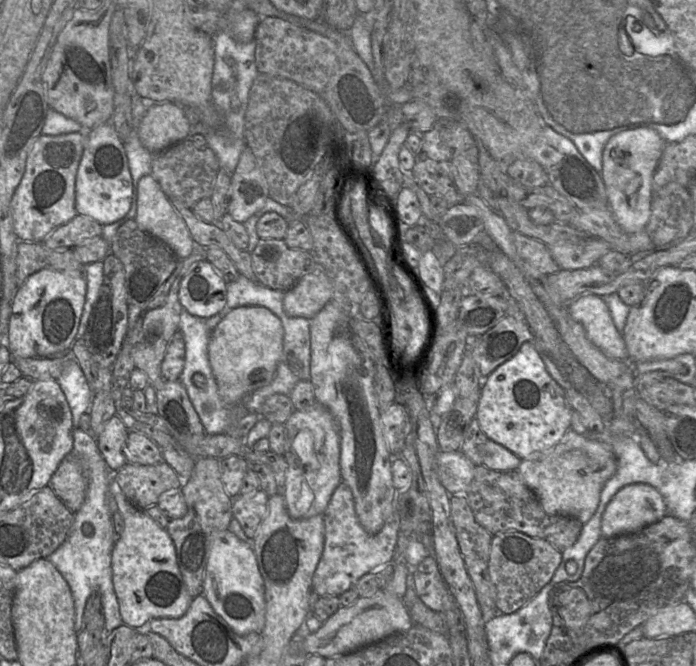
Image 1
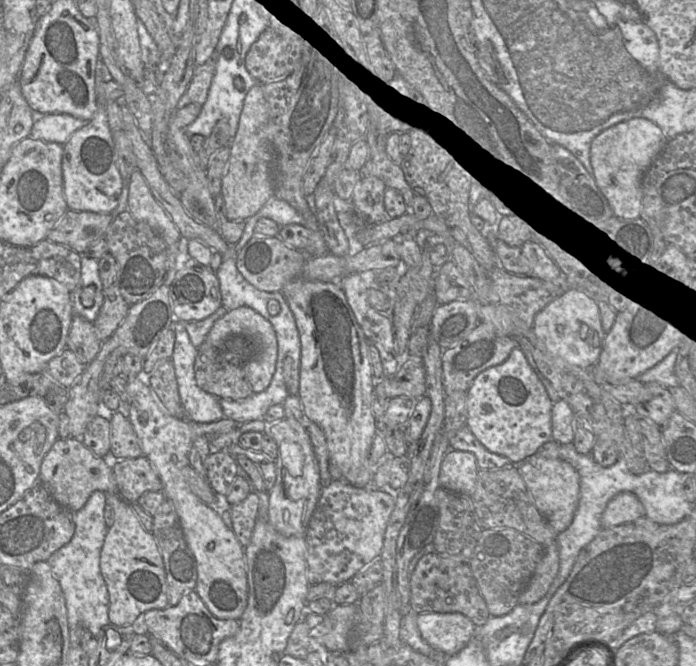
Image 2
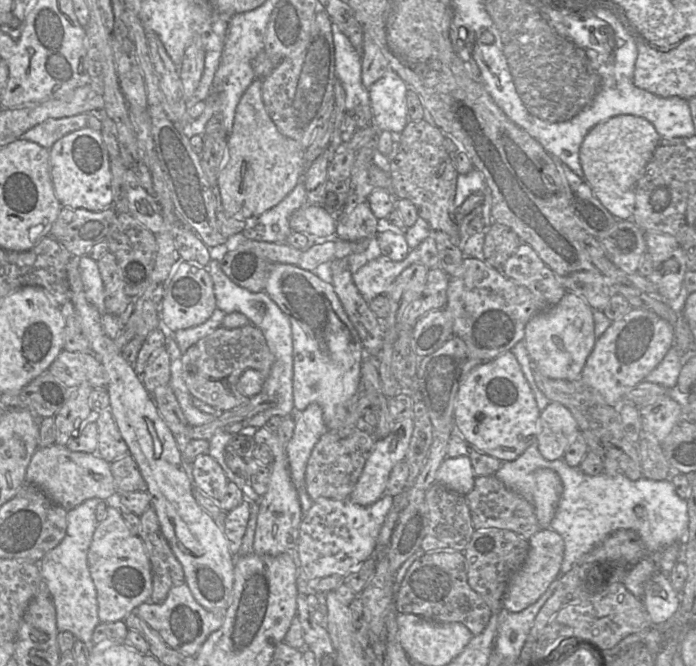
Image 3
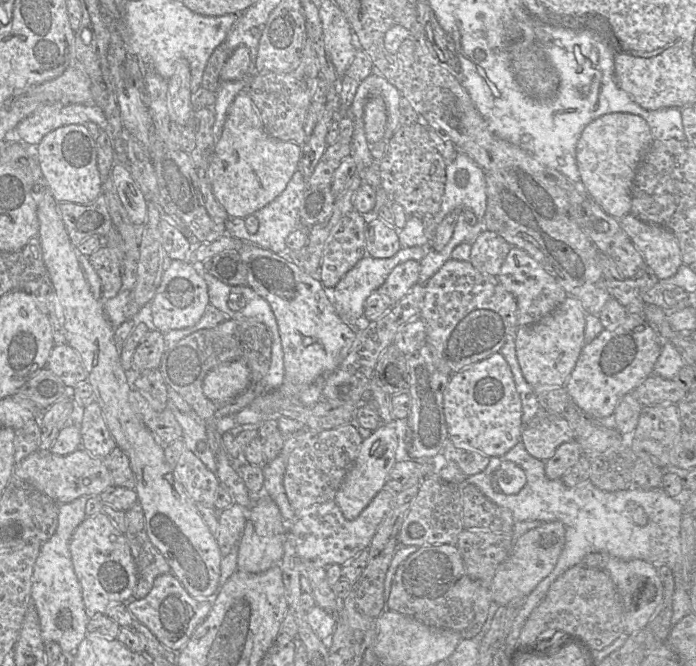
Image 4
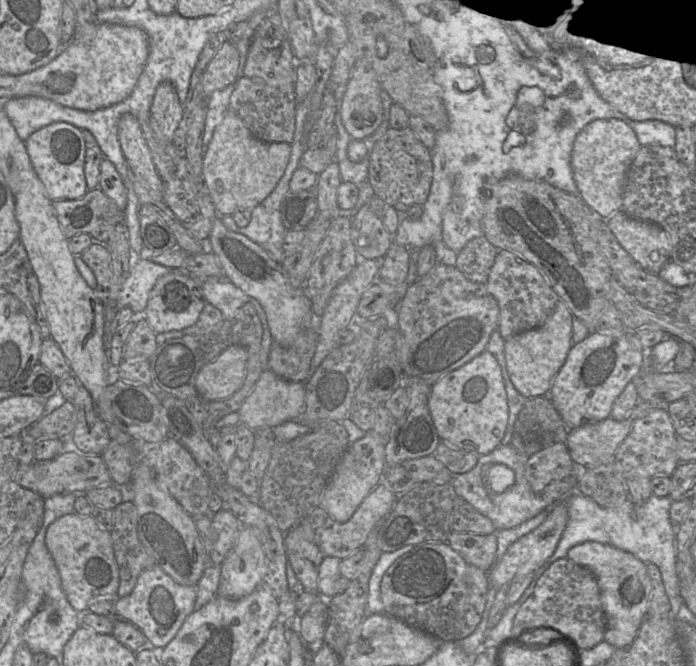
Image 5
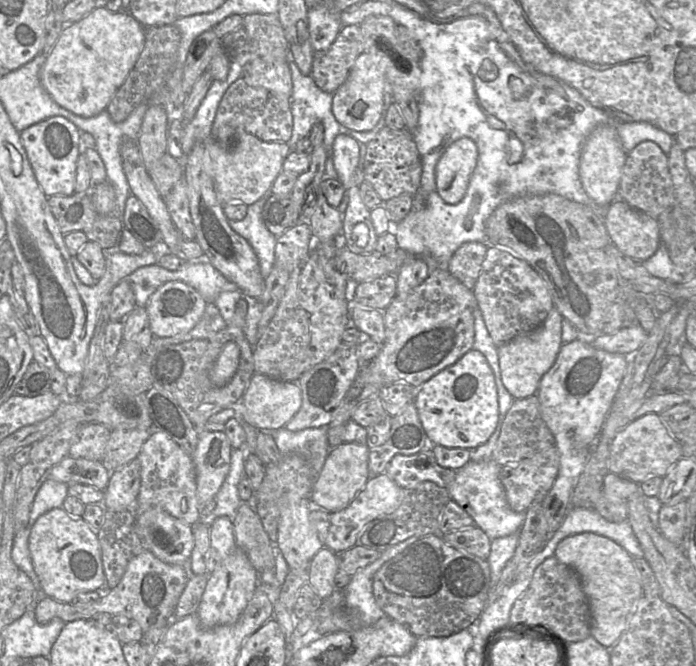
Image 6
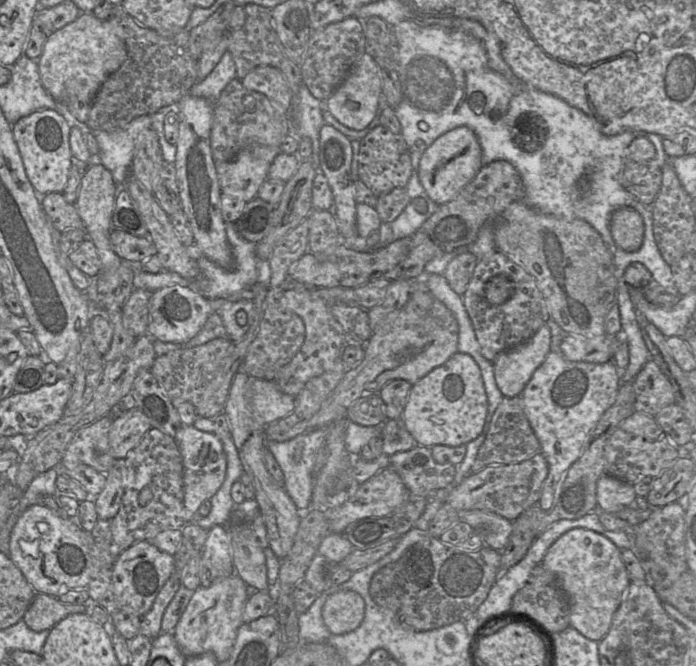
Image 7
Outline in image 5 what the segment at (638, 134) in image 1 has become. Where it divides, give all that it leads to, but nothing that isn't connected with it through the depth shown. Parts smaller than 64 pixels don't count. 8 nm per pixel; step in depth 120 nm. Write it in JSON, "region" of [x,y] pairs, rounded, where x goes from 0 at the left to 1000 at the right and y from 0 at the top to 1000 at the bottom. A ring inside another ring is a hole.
{"region":[[[888,177],[855,179],[829,201],[820,234],[829,290],[865,329],[894,315],[899,263],[920,221],[909,194]]]}

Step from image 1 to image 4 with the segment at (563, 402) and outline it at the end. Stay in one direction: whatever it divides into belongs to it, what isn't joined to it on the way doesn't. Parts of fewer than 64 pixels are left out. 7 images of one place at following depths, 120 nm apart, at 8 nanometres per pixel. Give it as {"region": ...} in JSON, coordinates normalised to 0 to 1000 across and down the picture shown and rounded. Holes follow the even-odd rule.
{"region":[[[717,530],[652,562],[636,595],[644,658],[662,674],[718,686],[747,664],[750,607],[731,547]]]}

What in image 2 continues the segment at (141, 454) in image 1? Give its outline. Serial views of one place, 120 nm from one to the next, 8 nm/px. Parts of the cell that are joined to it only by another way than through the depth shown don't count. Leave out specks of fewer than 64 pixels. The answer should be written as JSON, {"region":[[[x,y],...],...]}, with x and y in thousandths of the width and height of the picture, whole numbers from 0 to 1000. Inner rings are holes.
{"region":[[[172,619],[162,620],[157,632],[158,677],[149,691],[162,698],[170,689],[205,685],[201,664],[187,632]]]}

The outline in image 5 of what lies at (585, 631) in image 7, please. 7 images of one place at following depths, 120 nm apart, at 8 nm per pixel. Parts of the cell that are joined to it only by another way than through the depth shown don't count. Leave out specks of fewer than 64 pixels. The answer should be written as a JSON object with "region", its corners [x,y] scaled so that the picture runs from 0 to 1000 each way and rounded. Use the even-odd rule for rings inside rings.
{"region":[[[839,814],[822,821],[815,839],[845,853],[856,866],[871,922],[868,962],[885,973],[902,973],[912,961],[921,935],[931,923],[935,871],[928,845],[909,832],[861,814]]]}

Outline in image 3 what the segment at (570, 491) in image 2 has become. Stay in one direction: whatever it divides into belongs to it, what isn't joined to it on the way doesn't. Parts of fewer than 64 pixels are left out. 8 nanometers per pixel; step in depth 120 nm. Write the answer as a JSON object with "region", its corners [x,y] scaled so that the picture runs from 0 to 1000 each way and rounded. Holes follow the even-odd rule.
{"region":[[[787,703],[769,710],[766,758],[777,794],[789,793],[800,764],[807,740],[807,724],[803,713]]]}

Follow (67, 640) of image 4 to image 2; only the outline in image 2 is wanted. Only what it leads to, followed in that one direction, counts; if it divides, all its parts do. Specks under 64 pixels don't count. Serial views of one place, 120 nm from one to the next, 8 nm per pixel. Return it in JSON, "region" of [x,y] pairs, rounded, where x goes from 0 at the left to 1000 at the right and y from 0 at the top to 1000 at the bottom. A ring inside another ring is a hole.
{"region":[[[135,737],[124,757],[103,773],[108,797],[102,811],[68,841],[93,896],[99,941],[119,938],[139,956],[144,946],[158,937],[157,892],[144,856],[144,832],[155,796],[149,781],[152,742]]]}

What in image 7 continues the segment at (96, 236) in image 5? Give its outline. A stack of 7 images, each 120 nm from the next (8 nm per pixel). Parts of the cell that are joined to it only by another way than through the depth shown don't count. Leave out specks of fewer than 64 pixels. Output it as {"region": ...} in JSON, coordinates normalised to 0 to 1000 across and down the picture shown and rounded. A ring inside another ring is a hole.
{"region":[[[72,290],[59,296],[59,308],[76,336],[86,350],[96,344],[121,345],[121,335],[111,320],[106,306],[96,305],[89,291]]]}

